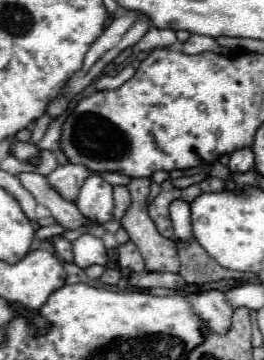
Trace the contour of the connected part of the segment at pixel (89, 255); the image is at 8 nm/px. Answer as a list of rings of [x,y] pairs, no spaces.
[[[82,234],[72,242],[74,250],[74,264],[78,268],[88,268],[92,264],[106,264],[108,254],[104,248],[104,242],[92,234]]]

